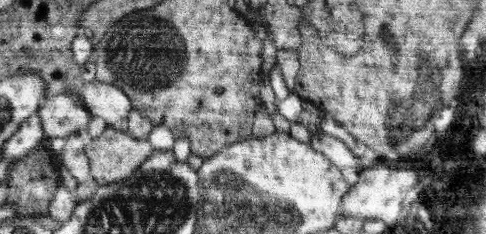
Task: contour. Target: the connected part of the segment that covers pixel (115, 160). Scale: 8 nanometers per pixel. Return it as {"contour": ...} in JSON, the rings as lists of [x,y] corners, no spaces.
{"contour":[[[108,125],[100,136],[93,138],[92,143],[85,148],[86,156],[90,161],[90,176],[99,185],[107,185],[130,178],[153,152],[147,139],[135,139],[127,132],[119,130],[117,126],[111,125]]]}

